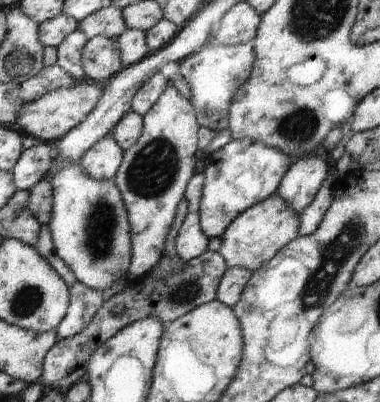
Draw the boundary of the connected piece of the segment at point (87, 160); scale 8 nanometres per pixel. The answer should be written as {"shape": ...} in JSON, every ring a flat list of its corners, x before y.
{"shape":[[112,135,102,138,96,142,84,156,80,159,83,165,84,174,94,180,104,182,109,178,114,178,123,160,123,150,112,138]]}

